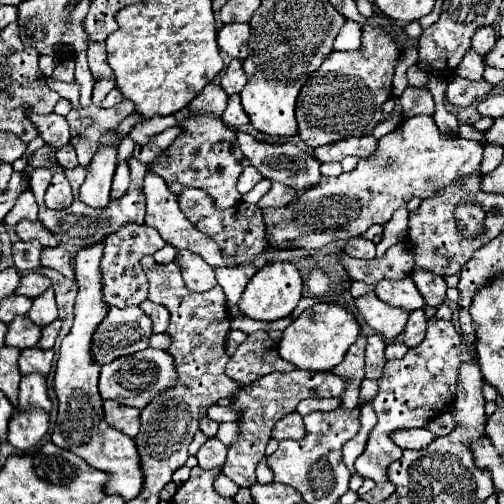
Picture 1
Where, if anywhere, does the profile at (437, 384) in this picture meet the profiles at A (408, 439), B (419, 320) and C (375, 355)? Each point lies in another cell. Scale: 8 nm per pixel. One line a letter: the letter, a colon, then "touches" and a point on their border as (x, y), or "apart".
A: touches (403, 429)
B: touches (423, 337)
C: touches (382, 370)

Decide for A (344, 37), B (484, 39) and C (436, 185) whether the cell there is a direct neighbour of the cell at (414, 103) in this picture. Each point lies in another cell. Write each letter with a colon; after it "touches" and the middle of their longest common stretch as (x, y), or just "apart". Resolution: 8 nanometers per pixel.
A: apart
B: apart
C: touches (419, 114)

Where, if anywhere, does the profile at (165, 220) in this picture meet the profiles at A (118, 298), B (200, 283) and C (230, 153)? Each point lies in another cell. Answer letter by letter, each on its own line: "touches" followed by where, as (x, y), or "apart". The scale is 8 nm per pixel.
A: touches (157, 231)
B: touches (199, 256)
C: touches (163, 181)

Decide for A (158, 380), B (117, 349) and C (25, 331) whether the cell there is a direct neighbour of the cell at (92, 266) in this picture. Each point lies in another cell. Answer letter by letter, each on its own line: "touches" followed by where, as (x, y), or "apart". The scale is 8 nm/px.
A: touches (97, 384)
B: touches (93, 337)
C: apart

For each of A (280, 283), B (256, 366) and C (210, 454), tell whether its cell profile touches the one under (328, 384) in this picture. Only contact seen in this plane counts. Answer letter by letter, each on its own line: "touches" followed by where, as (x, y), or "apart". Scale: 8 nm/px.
A: apart
B: touches (268, 374)
C: touches (225, 457)

